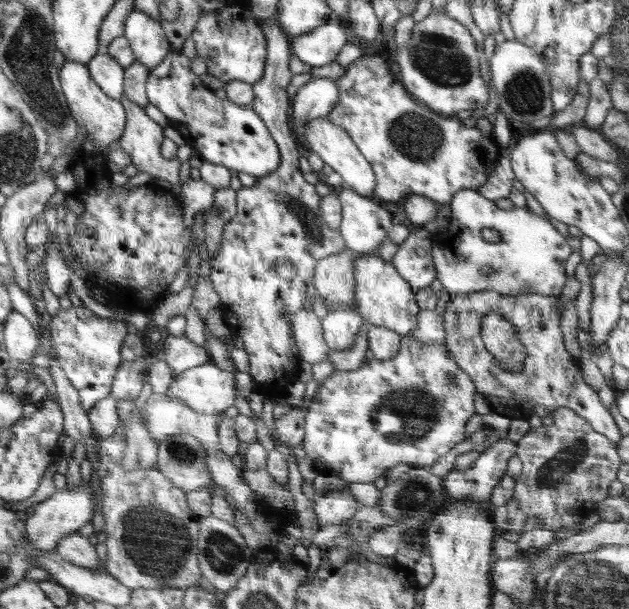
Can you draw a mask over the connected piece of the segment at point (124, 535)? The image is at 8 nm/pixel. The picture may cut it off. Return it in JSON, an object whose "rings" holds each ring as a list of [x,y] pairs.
{"rings":[[[52,349],[52,360],[50,362],[50,377],[52,377],[52,381],[54,382],[54,387],[56,388],[55,397],[58,401],[61,402],[61,409],[65,412],[65,427],[66,427],[66,435],[71,437],[74,441],[80,441],[81,443],[86,444],[87,451],[87,460],[90,462],[91,471],[94,471],[98,476],[98,479],[101,481],[101,491],[104,494],[102,497],[102,515],[104,516],[105,521],[105,531],[107,538],[105,541],[106,549],[107,549],[107,559],[106,566],[103,567],[103,571],[107,572],[109,575],[112,575],[116,580],[121,581],[122,585],[126,585],[126,587],[135,590],[140,588],[160,588],[160,587],[170,587],[176,589],[188,589],[192,586],[198,586],[201,577],[200,569],[198,569],[198,560],[197,560],[197,537],[199,536],[199,521],[200,516],[196,515],[188,505],[186,494],[187,492],[183,492],[182,489],[178,489],[174,487],[174,484],[158,469],[157,465],[152,466],[150,469],[139,469],[139,470],[125,470],[120,464],[117,464],[115,461],[110,459],[110,456],[97,446],[96,437],[94,437],[94,433],[91,427],[91,422],[89,421],[89,417],[87,416],[87,412],[82,409],[80,405],[79,395],[76,391],[76,388],[67,380],[66,375],[60,369],[60,365],[58,365],[56,349]]]}

